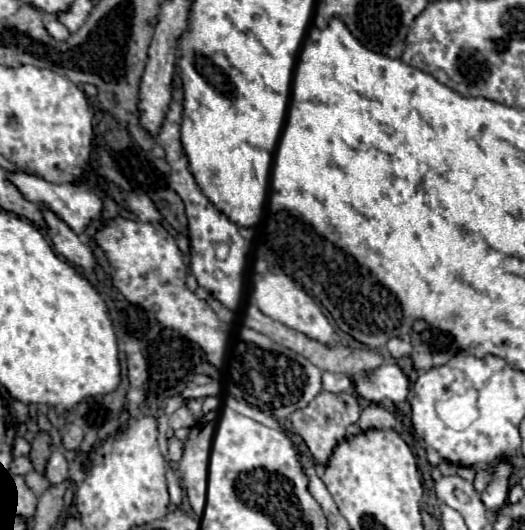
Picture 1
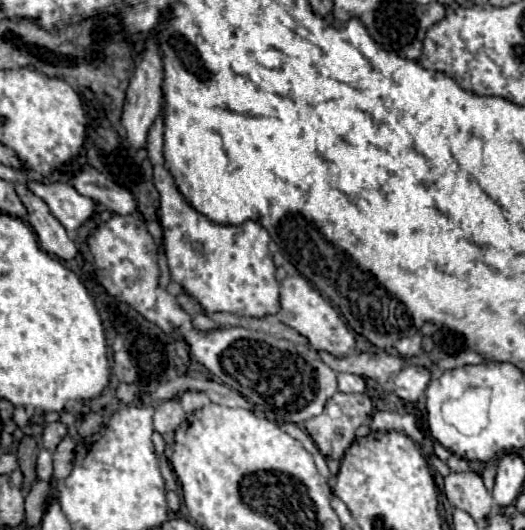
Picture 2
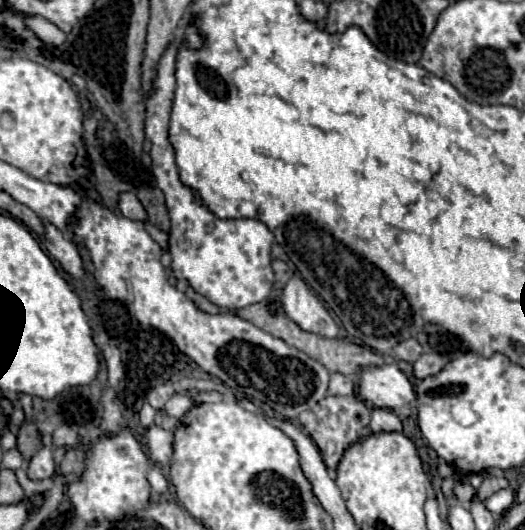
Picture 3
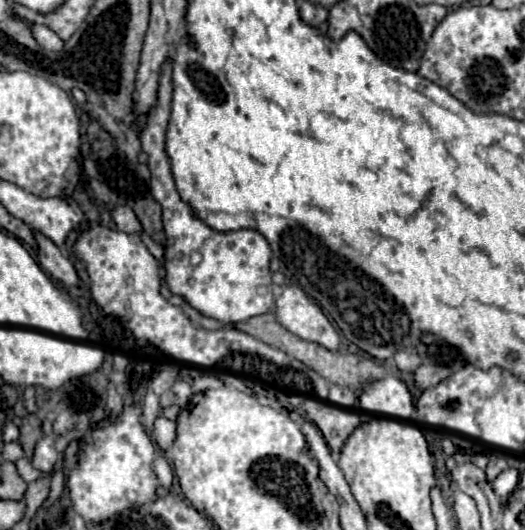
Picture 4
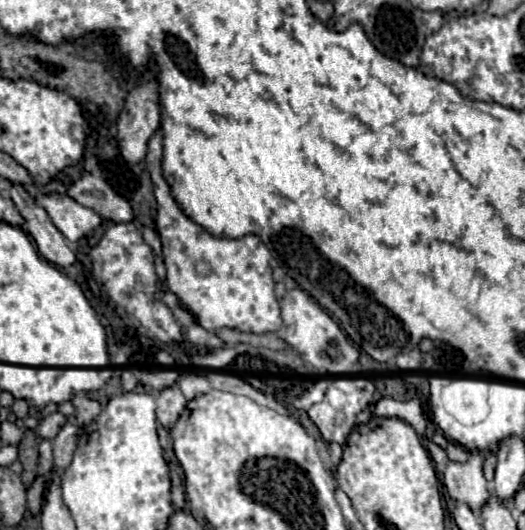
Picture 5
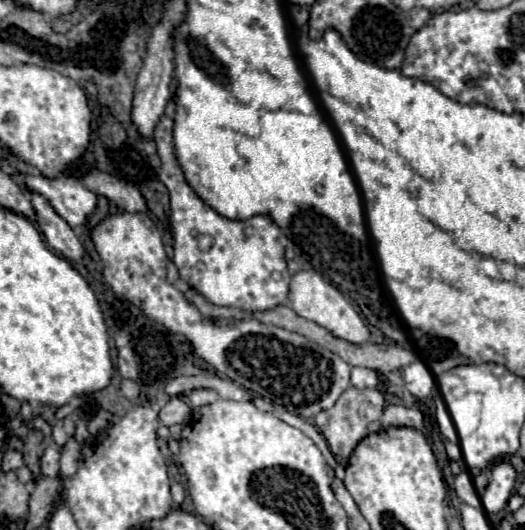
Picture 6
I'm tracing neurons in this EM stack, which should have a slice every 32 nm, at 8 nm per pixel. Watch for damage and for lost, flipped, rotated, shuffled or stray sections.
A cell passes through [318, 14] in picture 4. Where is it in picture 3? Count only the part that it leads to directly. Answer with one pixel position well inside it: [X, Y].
[313, 9]

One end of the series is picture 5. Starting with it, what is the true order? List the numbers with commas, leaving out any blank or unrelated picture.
5, 2, 6, 1, 4, 3

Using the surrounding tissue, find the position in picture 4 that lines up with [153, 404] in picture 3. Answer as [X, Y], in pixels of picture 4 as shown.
[156, 390]

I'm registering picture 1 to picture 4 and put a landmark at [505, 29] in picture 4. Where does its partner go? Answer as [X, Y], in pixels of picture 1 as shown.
[489, 18]

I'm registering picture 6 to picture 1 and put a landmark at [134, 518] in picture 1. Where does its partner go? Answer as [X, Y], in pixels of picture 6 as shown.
[130, 512]

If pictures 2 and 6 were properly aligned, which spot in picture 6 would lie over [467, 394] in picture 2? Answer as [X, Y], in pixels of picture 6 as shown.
[457, 398]

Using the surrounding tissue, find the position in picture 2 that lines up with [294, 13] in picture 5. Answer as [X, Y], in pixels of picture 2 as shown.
[294, 8]

